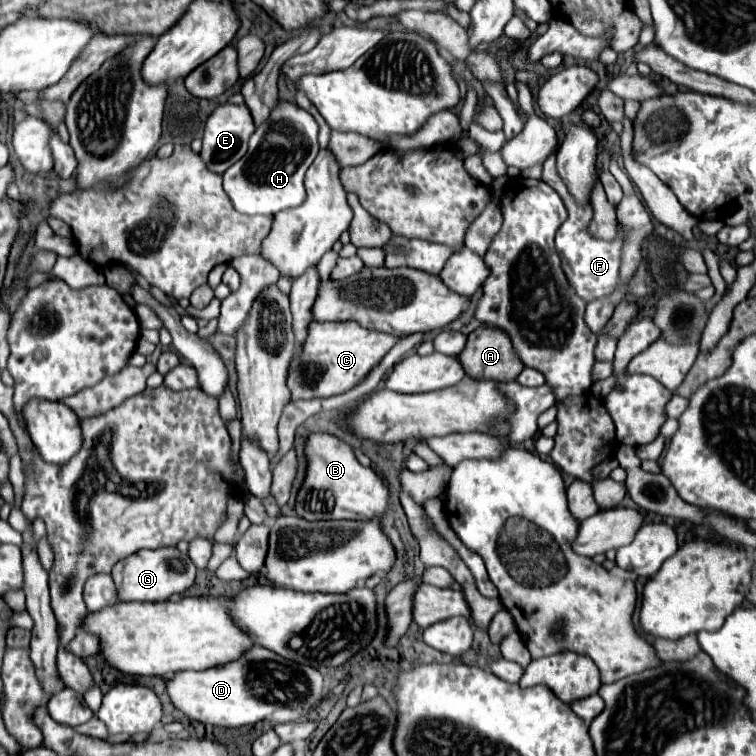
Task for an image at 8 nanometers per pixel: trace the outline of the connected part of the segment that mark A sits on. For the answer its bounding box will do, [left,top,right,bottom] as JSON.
[460,324,524,382]

